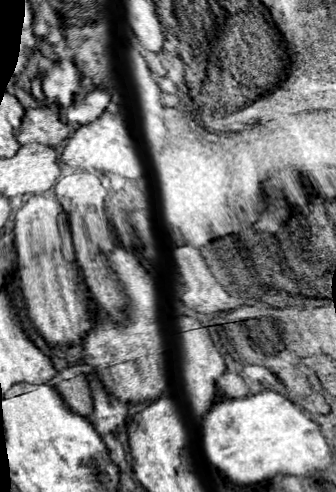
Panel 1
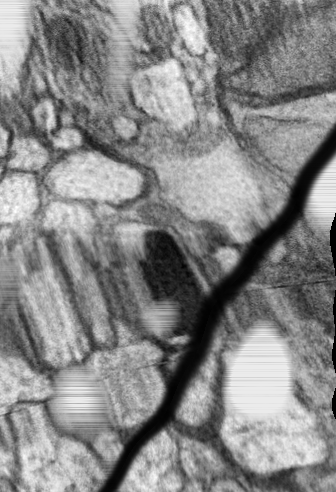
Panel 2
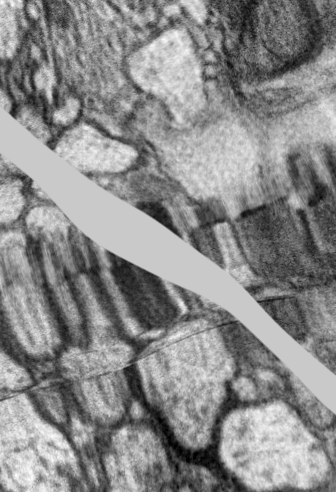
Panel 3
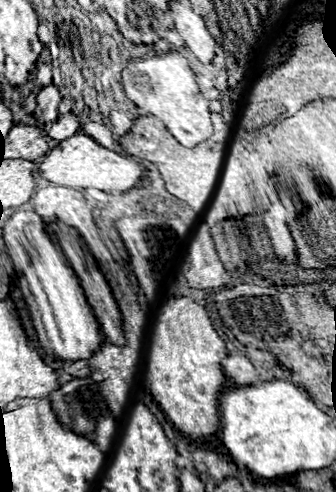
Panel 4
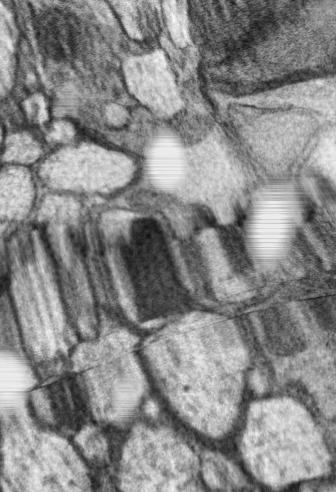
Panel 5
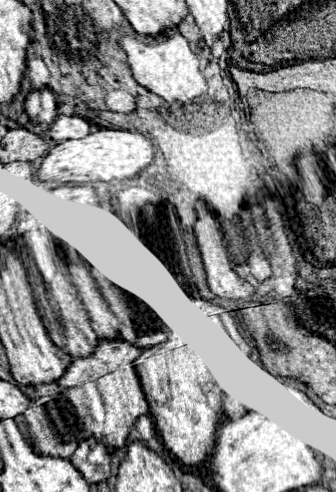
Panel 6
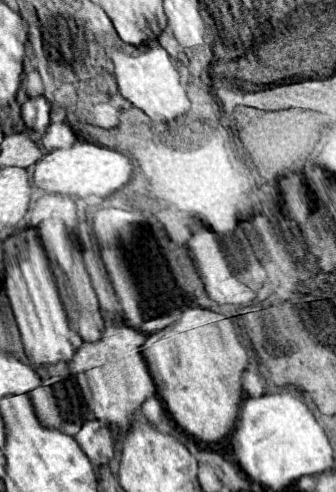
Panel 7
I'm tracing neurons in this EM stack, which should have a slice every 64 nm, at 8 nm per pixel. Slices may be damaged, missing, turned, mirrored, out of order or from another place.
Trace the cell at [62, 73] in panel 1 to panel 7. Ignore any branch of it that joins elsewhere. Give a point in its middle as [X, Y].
[36, 112]

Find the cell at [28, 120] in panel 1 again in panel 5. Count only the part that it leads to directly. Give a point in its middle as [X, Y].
[20, 147]

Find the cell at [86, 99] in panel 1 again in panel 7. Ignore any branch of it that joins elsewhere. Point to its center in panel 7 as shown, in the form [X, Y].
[58, 136]

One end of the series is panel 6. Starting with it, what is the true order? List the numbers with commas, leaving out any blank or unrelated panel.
6, 7, 5, 2, 4, 3, 1

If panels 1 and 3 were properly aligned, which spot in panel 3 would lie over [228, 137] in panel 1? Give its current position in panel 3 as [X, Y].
[262, 104]

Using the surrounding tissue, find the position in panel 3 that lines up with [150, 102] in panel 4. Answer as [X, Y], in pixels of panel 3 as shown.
[151, 83]

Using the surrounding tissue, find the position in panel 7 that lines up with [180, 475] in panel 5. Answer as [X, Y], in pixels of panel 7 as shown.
[177, 475]

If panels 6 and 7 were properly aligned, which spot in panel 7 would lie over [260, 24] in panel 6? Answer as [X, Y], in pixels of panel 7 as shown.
[251, 41]

